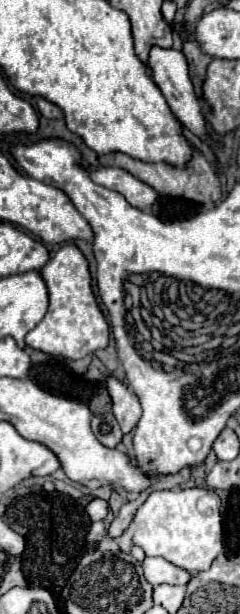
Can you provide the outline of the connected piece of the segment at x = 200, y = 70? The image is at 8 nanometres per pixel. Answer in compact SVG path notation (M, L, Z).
M189 40L183 42L183 54L185 54L187 62L189 62L189 74L191 74L193 86L197 90L197 94L201 96L201 86L203 86L203 80L205 80L205 72L207 72L207 66L209 66L209 62L213 58L203 54L199 50L197 42L189 42Z

